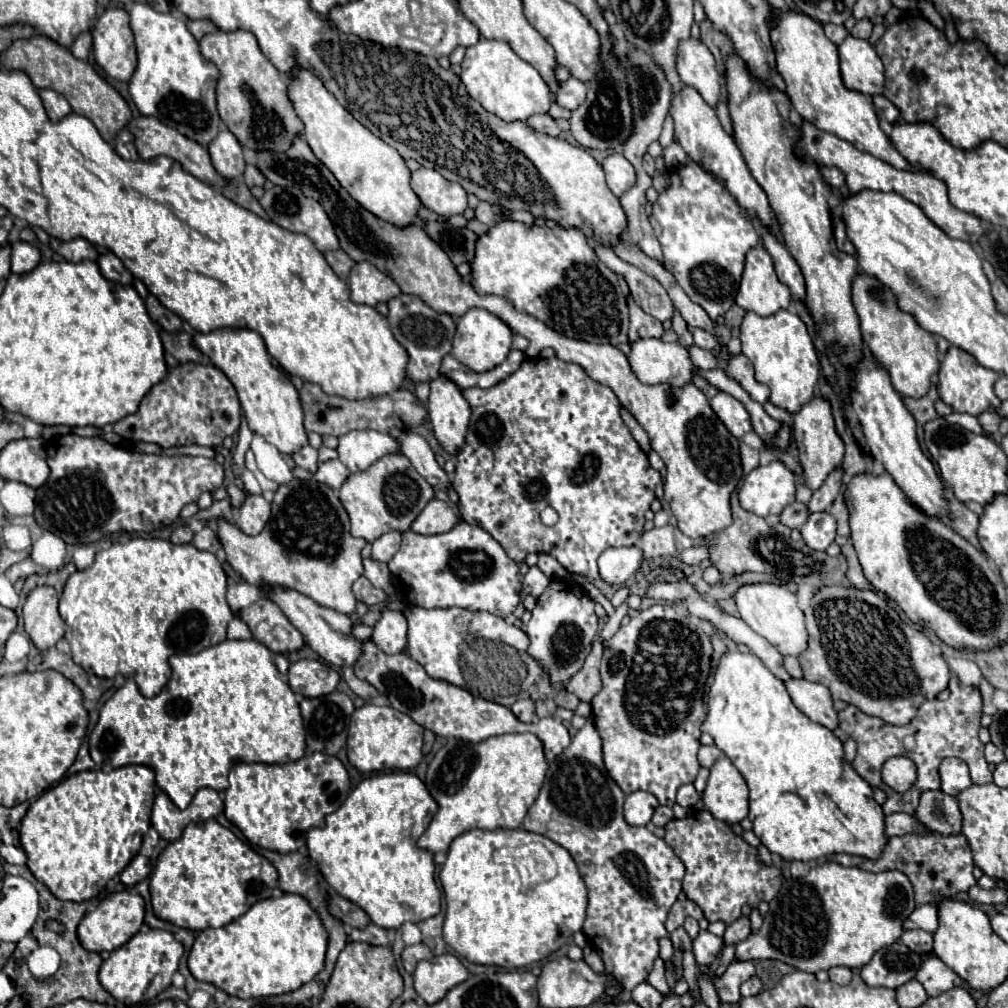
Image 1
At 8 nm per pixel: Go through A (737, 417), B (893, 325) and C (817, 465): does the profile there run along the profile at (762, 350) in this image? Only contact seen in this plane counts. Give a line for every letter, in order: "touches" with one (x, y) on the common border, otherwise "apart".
A: apart
B: apart
C: touches (805, 404)

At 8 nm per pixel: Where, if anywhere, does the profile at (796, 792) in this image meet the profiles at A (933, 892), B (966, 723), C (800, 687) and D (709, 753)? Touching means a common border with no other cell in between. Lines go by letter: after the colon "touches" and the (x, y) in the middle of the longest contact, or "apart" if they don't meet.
A: touches (860, 856)
B: touches (861, 776)
C: touches (802, 711)
D: touches (718, 748)

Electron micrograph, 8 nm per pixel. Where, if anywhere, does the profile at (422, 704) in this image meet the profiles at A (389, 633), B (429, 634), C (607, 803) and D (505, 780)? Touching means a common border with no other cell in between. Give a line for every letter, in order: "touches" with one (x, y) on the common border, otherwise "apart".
A: touches (382, 650)
B: touches (454, 684)
C: touches (562, 751)
D: touches (504, 734)

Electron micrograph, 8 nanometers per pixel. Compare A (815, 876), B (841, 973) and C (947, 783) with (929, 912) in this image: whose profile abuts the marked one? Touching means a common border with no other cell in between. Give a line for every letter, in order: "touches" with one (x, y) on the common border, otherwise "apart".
A: touches (908, 917)
B: apart
C: apart

